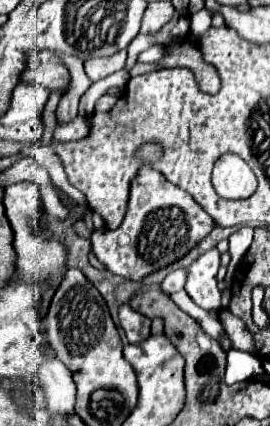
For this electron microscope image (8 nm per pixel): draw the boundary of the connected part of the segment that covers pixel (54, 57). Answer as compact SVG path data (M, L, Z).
M34 50L28 54L22 80L28 84L42 84L52 92L58 88L66 92L70 76L66 72L64 62L58 58L58 54L50 50Z

